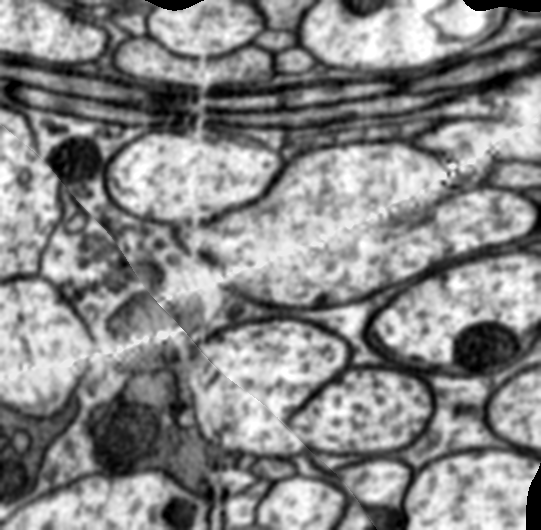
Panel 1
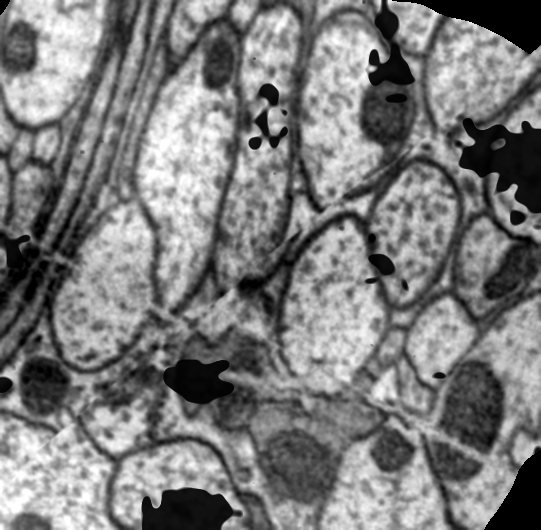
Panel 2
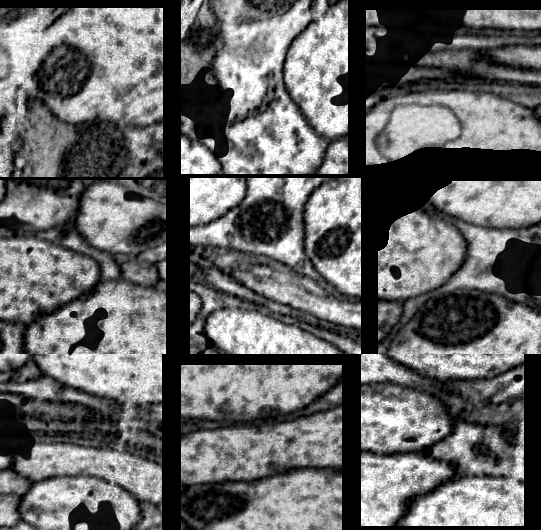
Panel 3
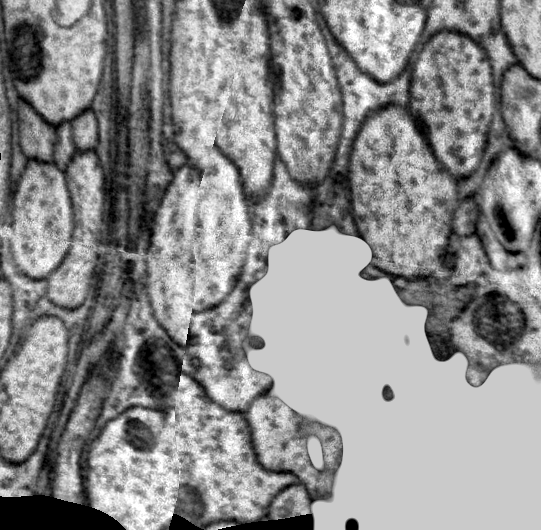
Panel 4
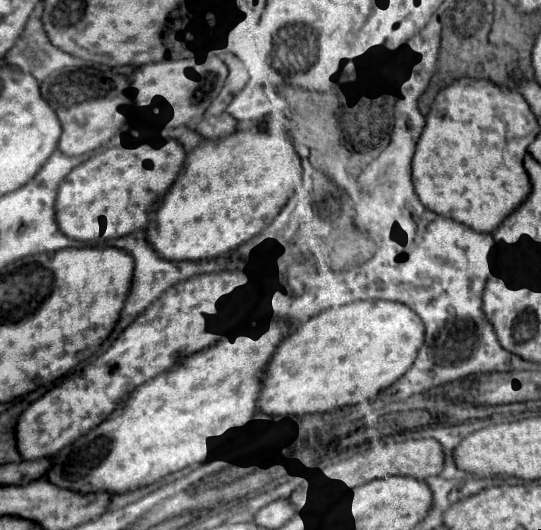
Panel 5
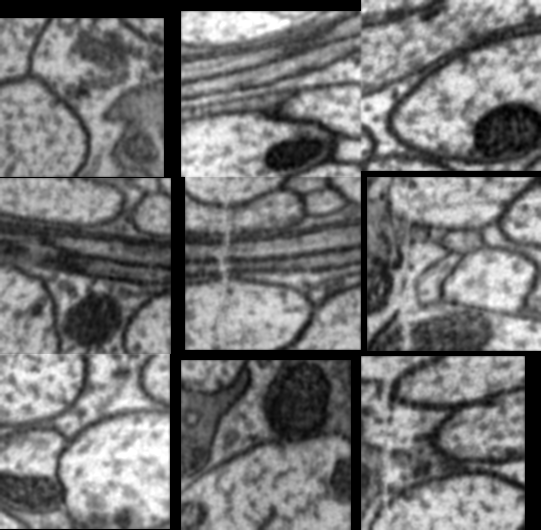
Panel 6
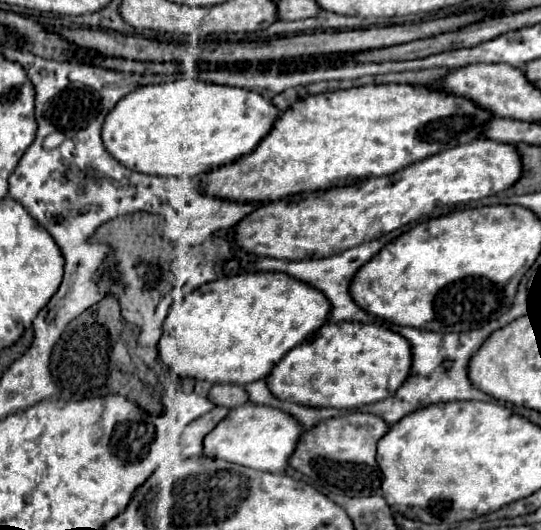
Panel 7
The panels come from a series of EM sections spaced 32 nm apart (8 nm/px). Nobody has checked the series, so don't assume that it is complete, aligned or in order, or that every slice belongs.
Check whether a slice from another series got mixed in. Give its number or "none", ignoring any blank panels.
none

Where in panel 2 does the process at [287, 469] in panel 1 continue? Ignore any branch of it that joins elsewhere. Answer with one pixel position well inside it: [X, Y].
[390, 350]

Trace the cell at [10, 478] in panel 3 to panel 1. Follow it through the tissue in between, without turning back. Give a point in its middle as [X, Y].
[274, 42]

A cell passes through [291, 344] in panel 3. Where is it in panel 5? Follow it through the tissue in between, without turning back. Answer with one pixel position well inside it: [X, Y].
[536, 447]

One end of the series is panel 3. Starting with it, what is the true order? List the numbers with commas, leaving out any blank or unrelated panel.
3, 5, 4, 7, 6, 2, 1

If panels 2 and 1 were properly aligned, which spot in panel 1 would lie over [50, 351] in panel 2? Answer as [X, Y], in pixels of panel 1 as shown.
[111, 151]

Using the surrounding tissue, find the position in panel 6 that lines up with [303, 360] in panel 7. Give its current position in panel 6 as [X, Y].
[537, 200]

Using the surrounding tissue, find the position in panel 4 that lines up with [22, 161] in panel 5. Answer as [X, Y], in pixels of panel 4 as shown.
[521, 26]

